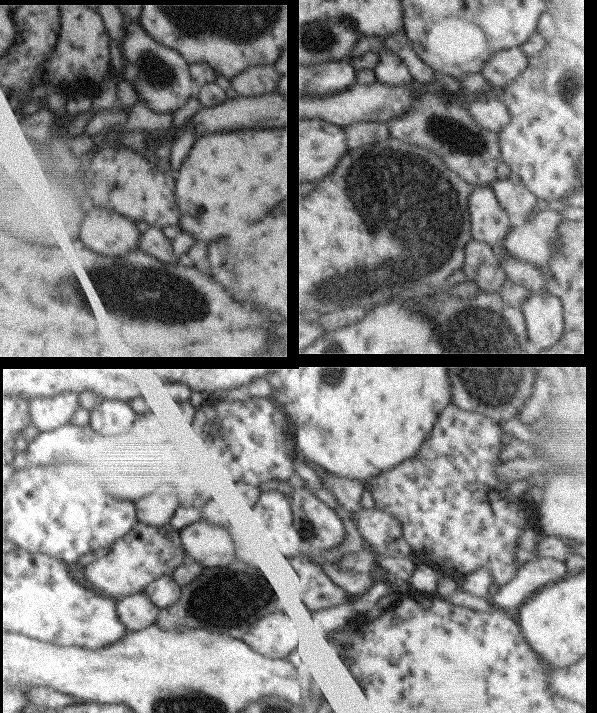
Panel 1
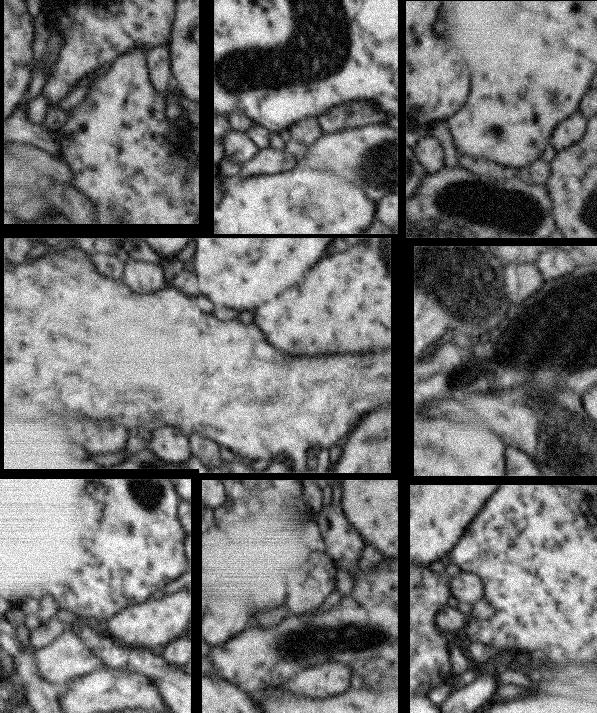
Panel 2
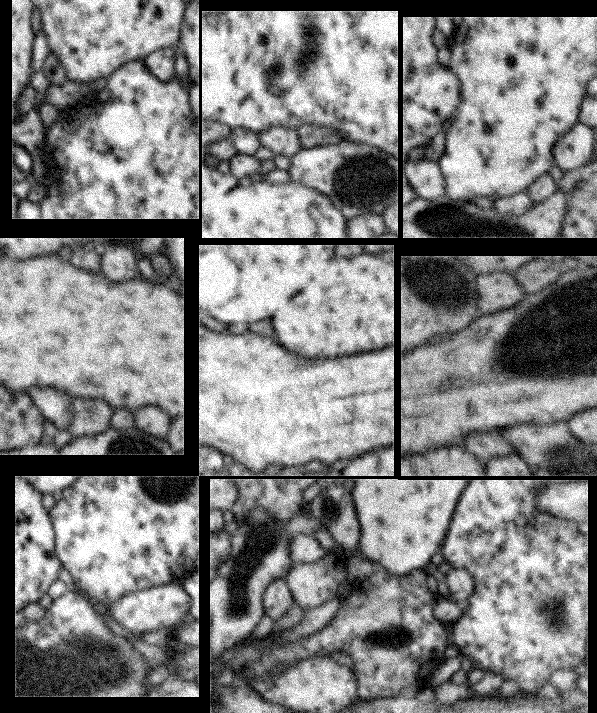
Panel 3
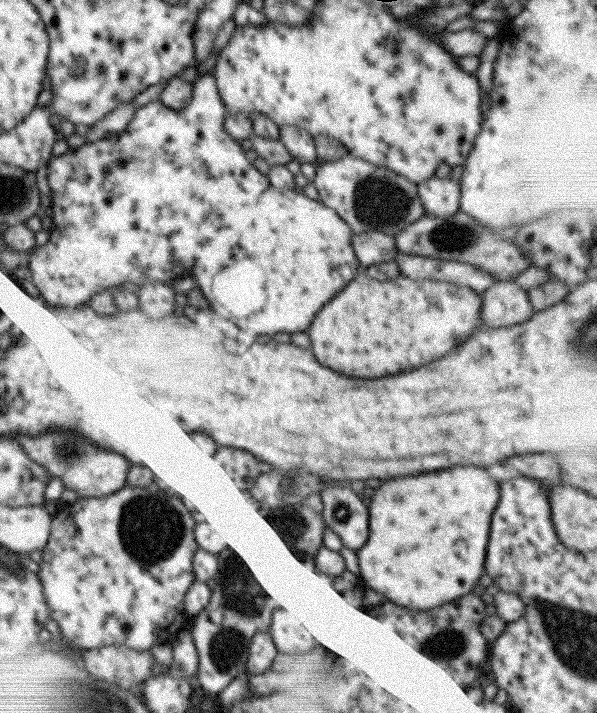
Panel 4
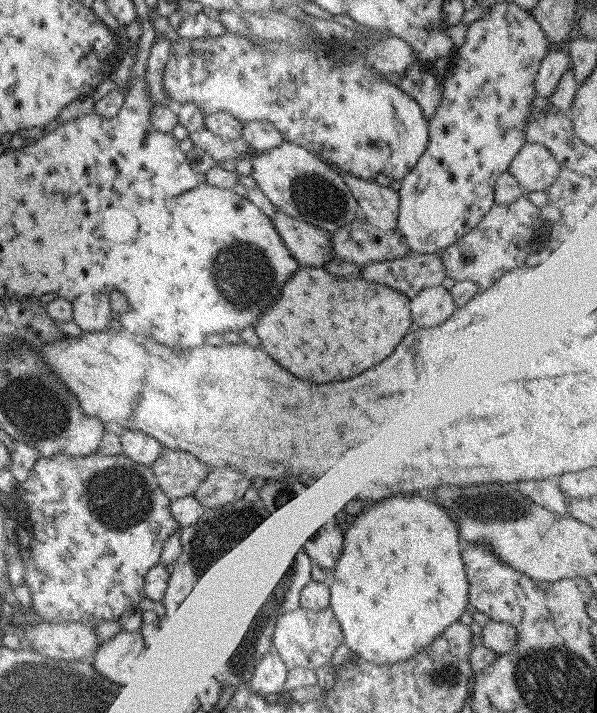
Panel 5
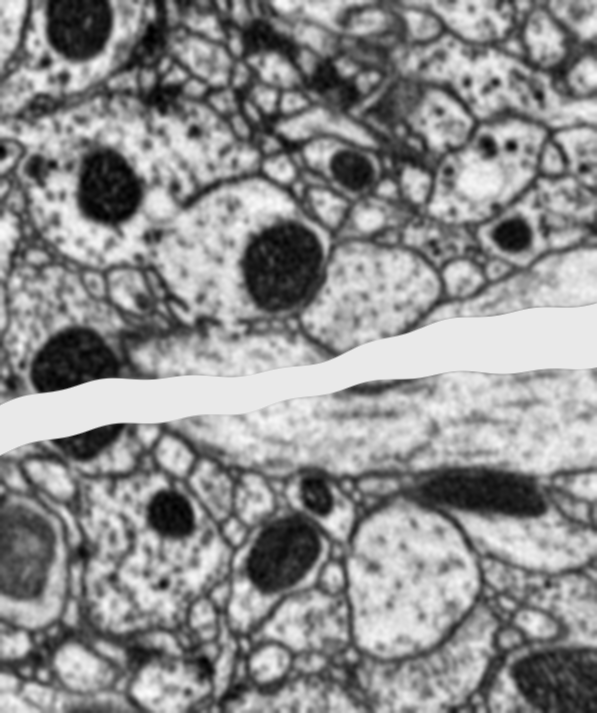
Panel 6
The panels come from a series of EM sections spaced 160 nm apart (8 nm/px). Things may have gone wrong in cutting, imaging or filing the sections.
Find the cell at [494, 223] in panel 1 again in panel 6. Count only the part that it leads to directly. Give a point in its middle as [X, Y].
[462, 278]

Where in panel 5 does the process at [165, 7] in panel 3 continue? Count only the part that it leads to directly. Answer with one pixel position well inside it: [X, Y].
[44, 50]

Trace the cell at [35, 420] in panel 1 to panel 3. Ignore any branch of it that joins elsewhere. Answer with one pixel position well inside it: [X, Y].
[82, 418]

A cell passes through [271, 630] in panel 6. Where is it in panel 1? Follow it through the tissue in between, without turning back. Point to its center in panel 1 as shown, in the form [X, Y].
[271, 519]

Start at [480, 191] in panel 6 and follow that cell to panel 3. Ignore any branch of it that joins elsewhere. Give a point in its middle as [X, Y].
[522, 69]

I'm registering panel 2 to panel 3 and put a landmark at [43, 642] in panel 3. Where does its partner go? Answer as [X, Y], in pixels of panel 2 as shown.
[20, 661]

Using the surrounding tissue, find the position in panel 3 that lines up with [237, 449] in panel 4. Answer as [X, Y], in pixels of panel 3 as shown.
[205, 441]

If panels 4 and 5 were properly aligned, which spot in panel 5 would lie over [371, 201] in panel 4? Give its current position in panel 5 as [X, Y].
[328, 199]

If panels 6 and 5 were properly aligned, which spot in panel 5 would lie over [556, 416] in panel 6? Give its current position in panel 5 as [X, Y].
[536, 415]

